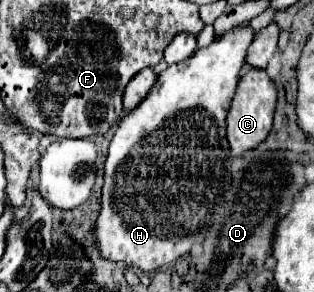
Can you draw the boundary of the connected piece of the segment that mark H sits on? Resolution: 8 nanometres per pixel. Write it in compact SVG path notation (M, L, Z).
M235 27L227 35L215 39L209 47L197 49L187 61L169 65L157 75L147 97L123 115L109 143L105 181L101 189L101 211L93 223L91 237L93 247L99 249L103 259L121 261L147 273L187 255L191 247L199 243L199 233L203 241L223 207L225 191L231 185L231 151L225 135L225 117L251 39L251 27Z

